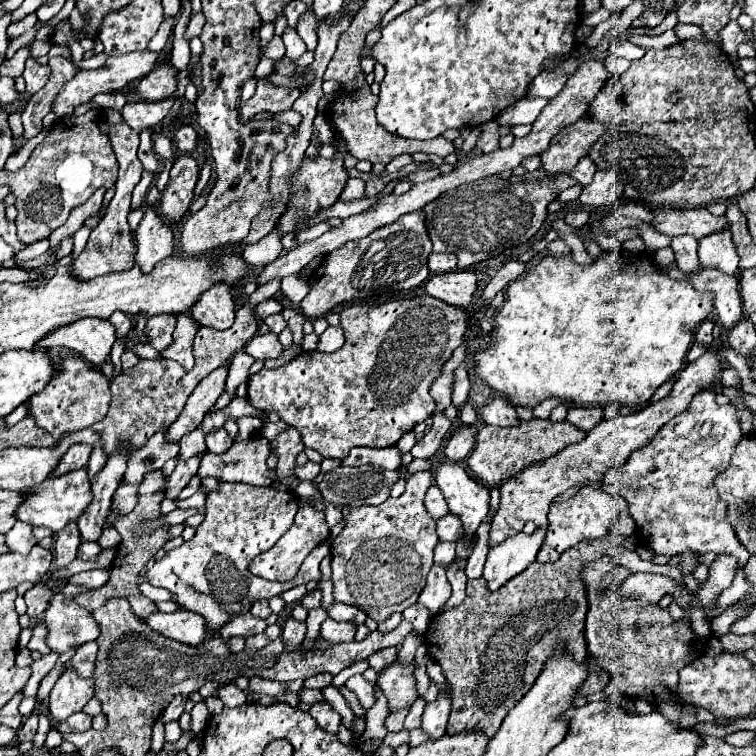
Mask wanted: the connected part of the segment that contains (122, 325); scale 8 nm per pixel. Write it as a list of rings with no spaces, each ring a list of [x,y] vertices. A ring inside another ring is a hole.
[[[113,312],[109,322],[115,326],[117,336],[127,336],[127,332],[131,330],[131,320],[129,320],[129,316],[125,312]]]

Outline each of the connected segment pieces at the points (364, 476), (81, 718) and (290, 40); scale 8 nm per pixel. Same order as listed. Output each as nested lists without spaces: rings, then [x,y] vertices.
[[[339,466],[325,474],[319,490],[327,502],[339,506],[349,504],[357,508],[363,504],[381,504],[389,498],[389,490],[399,480],[399,474],[399,468],[391,472],[377,466]]]
[[[77,712],[77,714],[69,716],[65,722],[61,722],[61,724],[57,726],[57,730],[59,730],[61,734],[65,734],[65,732],[85,732],[85,730],[91,728],[91,720],[93,720],[93,718],[91,718],[89,714]]]
[[[287,26],[285,30],[283,30],[283,42],[285,42],[285,48],[287,48],[287,58],[291,58],[291,60],[295,60],[295,58],[299,58],[307,48],[305,48],[305,42],[301,40],[301,36],[297,34],[297,30],[295,28],[291,28],[291,26]]]

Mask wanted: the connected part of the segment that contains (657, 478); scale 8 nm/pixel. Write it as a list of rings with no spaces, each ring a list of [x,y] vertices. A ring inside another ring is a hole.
[[[701,390],[689,404],[685,412],[669,420],[643,448],[635,450],[629,460],[619,468],[605,472],[601,488],[609,494],[619,494],[627,500],[629,512],[635,520],[635,538],[639,546],[651,548],[655,554],[683,554],[683,552],[713,552],[713,554],[733,554],[739,560],[739,566],[745,566],[749,552],[737,538],[733,526],[727,520],[727,502],[723,502],[715,488],[715,478],[723,474],[731,462],[737,442],[741,440],[739,418],[733,404],[719,406],[715,402],[713,390]]]

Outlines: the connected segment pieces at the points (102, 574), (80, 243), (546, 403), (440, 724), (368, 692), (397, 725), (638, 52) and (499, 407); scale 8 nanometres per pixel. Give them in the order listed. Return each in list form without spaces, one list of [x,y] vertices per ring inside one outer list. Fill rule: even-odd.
[[[108,569],[83,571],[68,578],[68,582],[75,585],[84,585],[90,589],[103,586],[109,578]]]
[[[82,227],[73,235],[74,247],[71,254],[71,258],[73,258],[73,260],[75,260],[75,258],[77,258],[85,248],[90,233],[91,233],[90,228]]]
[[[547,398],[547,400],[543,400],[541,404],[537,404],[535,408],[531,408],[531,412],[533,412],[533,416],[537,416],[537,418],[547,418],[547,416],[551,414],[551,410],[553,410],[559,402],[561,402],[559,398]]]
[[[441,696],[435,702],[429,702],[425,712],[423,712],[423,732],[429,734],[431,740],[437,740],[445,734],[445,726],[447,726],[447,718],[449,718],[449,710],[451,710],[451,700],[447,696]]]
[[[355,674],[355,676],[351,676],[351,684],[347,684],[347,688],[353,690],[353,692],[357,694],[359,702],[361,702],[361,706],[363,706],[365,710],[367,710],[369,706],[373,706],[373,702],[375,702],[373,686],[371,686],[371,682],[367,682],[367,680],[363,678],[363,674]]]
[[[407,710],[391,712],[391,714],[387,716],[387,720],[385,720],[385,726],[387,726],[387,730],[391,730],[391,732],[403,730],[403,720],[405,720],[405,716],[407,716]]]
[[[613,40],[611,42],[611,54],[623,56],[627,60],[635,60],[635,58],[641,58],[645,54],[645,50],[639,48],[639,46],[635,46],[629,40]]]
[[[503,396],[491,398],[479,410],[479,416],[485,424],[493,424],[493,426],[513,426],[519,422],[519,418],[515,416],[513,404],[509,404],[509,400],[505,400]]]

